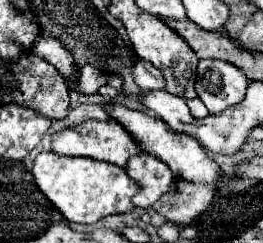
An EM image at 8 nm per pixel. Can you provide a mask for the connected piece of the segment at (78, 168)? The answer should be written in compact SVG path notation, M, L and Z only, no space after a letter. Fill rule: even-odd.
M52 150L36 156L32 174L36 186L40 186L46 198L66 216L66 220L80 224L94 224L110 214L132 212L132 196L140 190L138 182L128 178L126 170L120 166L84 156L60 156Z

